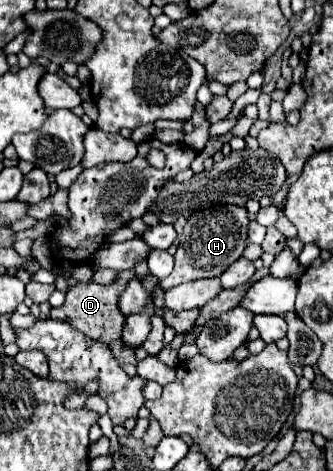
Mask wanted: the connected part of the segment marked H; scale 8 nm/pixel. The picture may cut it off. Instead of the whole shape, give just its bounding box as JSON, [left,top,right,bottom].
[159,206,247,290]

